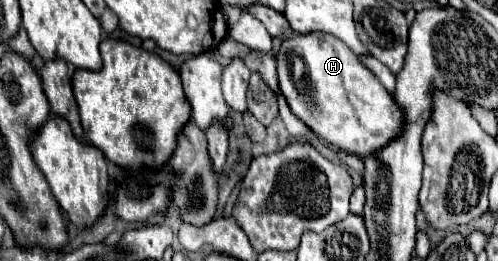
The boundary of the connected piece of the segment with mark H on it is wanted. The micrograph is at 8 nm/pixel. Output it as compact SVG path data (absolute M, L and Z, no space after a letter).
M292 34L282 40L274 56L278 86L290 110L328 144L370 156L402 128L402 112L378 82L378 78L358 60L358 56L330 34Z

